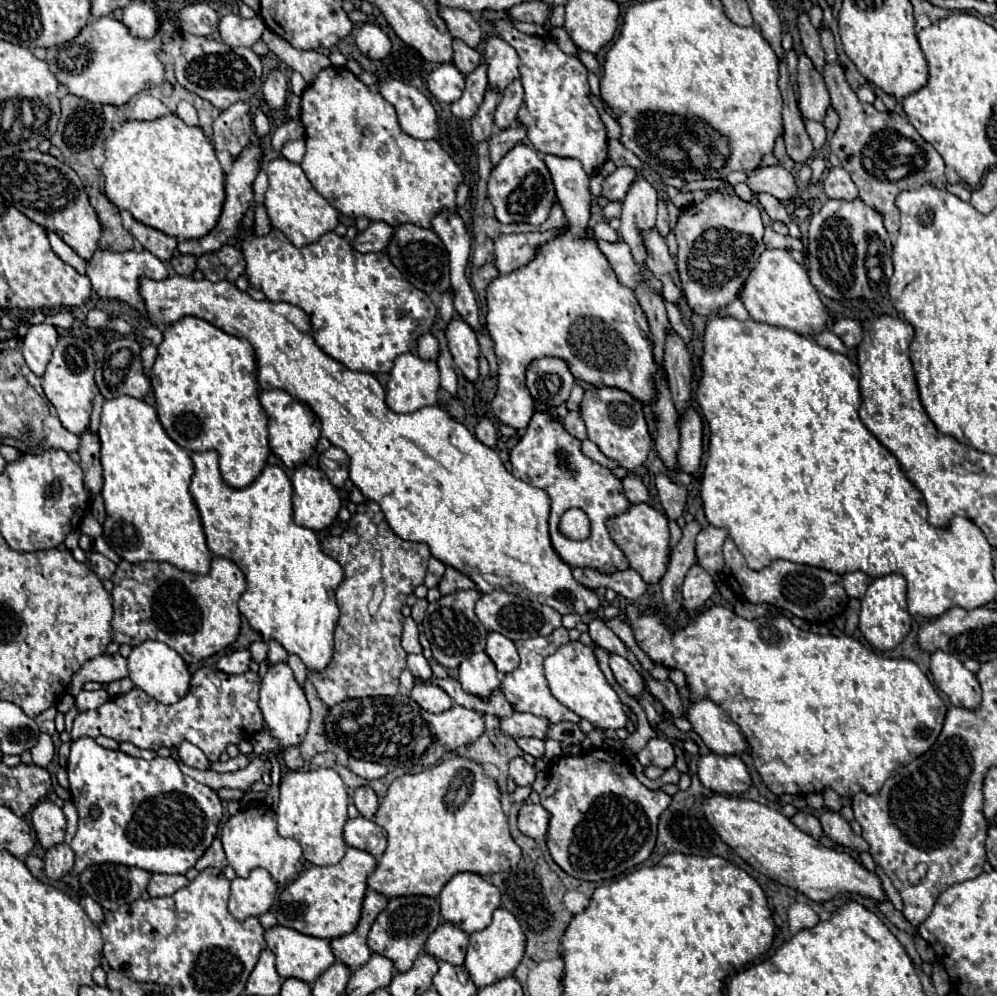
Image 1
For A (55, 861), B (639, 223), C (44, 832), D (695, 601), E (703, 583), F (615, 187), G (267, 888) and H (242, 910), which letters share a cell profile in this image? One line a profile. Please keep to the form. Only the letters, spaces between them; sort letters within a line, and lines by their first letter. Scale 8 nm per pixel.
A
B
C
D E
F
G H

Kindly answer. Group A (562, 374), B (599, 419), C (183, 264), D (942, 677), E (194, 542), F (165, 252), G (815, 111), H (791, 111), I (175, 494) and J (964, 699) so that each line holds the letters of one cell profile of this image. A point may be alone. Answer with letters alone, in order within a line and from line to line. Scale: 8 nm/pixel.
A
B
C
D J
E I
F
G
H

